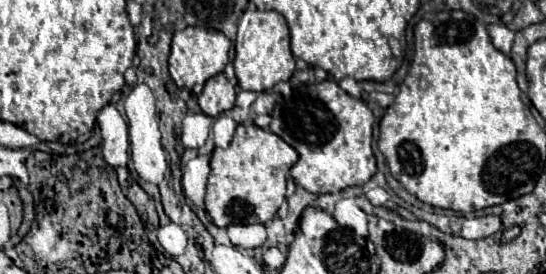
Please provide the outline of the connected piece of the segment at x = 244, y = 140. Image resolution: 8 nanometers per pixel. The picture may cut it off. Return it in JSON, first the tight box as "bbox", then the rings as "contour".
{"bbox":[205,122,297,228],"contour":[[[253,122],[239,124],[229,148],[215,148],[211,154],[205,210],[213,218],[213,224],[227,228],[229,224],[265,224],[273,220],[285,202],[287,172],[297,158],[295,148],[269,128],[259,128]]]}

